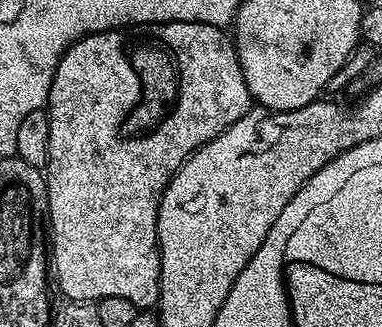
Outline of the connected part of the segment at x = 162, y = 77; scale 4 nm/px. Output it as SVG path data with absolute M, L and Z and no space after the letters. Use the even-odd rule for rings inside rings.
M171 21L170 23L162 23L161 25L142 25L139 27L125 27L123 29L111 29L110 31L102 31L101 33L88 33L82 39L78 39L68 50L60 56L58 67L54 71L54 79L50 87L50 95L46 112L50 119L50 159L48 160L48 168L46 170L46 180L48 182L48 223L50 226L50 265L54 270L54 281L60 284L60 289L65 293L68 301L86 301L95 303L106 299L110 295L114 295L118 299L130 299L130 303L134 303L134 307L138 311L152 311L160 304L160 244L158 243L158 207L160 200L166 190L170 179L183 167L185 161L198 152L207 141L214 139L218 135L222 135L231 127L235 121L242 119L242 115L246 115L248 110L253 108L254 102L250 91L246 87L246 79L242 75L242 67L240 60L236 54L236 42L231 36L228 37L223 28L219 25L207 25L206 23L194 23L193 21Z

